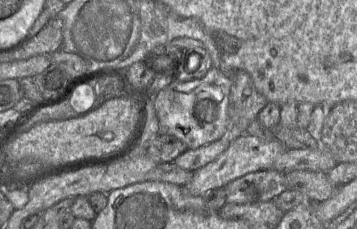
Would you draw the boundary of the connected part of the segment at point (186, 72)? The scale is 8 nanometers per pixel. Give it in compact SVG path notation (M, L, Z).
M180 37L153 49L152 56L167 55L175 60L174 79L202 78L212 68L212 59L204 44L194 38Z

